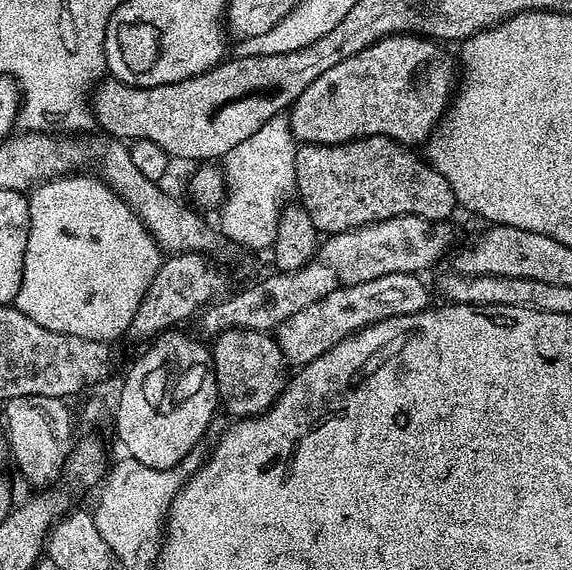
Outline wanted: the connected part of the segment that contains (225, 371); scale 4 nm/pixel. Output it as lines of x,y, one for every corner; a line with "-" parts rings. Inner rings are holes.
228,330
211,343
212,367
216,373
216,387
222,403
233,419
255,415
272,405
284,389
286,363
280,345
271,333
262,330

